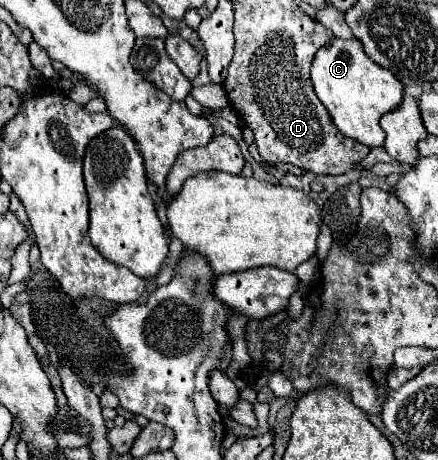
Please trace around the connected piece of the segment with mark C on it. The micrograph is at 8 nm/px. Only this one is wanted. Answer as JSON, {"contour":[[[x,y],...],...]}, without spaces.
{"contour":[[[332,39],[330,45],[322,47],[312,63],[312,71],[310,71],[310,79],[314,85],[314,91],[318,95],[318,99],[324,103],[324,107],[328,109],[334,125],[338,127],[338,131],[342,131],[346,137],[352,137],[368,147],[380,147],[386,139],[386,133],[382,131],[382,127],[378,125],[380,117],[384,113],[388,113],[390,109],[396,109],[402,103],[402,83],[394,77],[394,73],[390,73],[388,69],[380,67],[378,63],[374,63],[362,49],[362,43],[356,39]]]}

